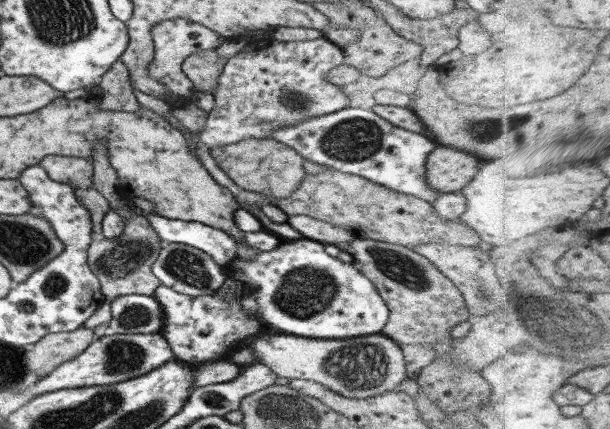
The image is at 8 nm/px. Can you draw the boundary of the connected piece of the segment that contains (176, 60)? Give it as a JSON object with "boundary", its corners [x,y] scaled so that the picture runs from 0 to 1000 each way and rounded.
{"boundary":[[[300,42],[282,49],[256,51],[248,65],[248,93],[252,112],[252,133],[243,147],[243,177],[275,205],[282,219],[311,228],[321,210],[316,196],[297,166],[297,145],[303,131],[330,117],[349,117],[367,98],[354,75],[344,72],[325,54],[311,51]]]}

